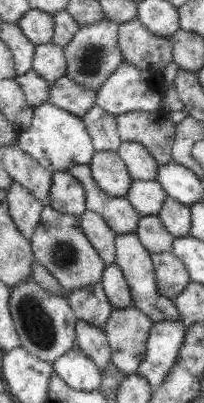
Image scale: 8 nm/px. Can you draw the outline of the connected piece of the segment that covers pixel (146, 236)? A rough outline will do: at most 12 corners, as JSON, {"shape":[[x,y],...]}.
{"shape":[[158,215],[135,233],[151,253],[174,252],[176,236]]}

